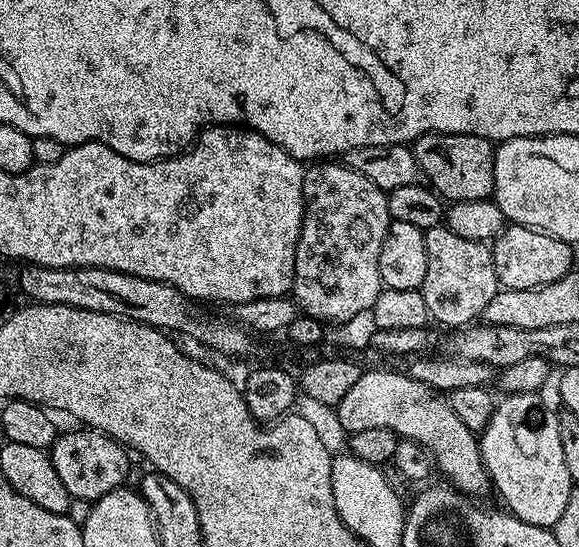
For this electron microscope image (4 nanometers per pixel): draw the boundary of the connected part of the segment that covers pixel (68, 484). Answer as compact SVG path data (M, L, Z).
M91 429L61 432L49 448L49 455L58 477L73 499L95 502L106 493L123 486L130 469L129 452L123 444L104 432Z

